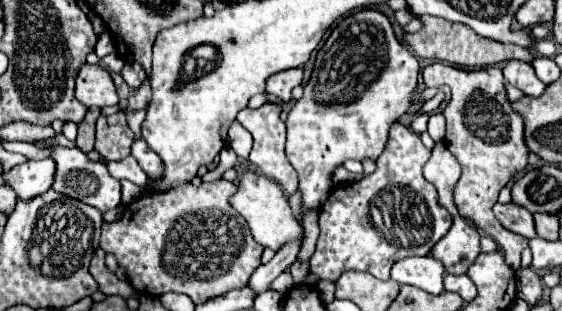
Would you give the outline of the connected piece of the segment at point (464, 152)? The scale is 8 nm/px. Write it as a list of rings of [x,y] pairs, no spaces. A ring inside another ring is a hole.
[[[432,63],[422,71],[422,77],[426,87],[448,85],[452,91],[452,97],[442,109],[442,115],[446,117],[444,145],[462,165],[462,177],[454,187],[456,207],[464,219],[476,223],[478,229],[482,229],[498,243],[498,247],[504,251],[506,265],[518,271],[520,253],[528,247],[528,239],[506,231],[500,225],[500,221],[494,217],[492,207],[498,201],[500,189],[514,175],[526,169],[530,151],[526,149],[526,141],[524,141],[524,121],[512,109],[506,97],[502,69],[488,67],[478,71],[466,71],[444,63]]]

